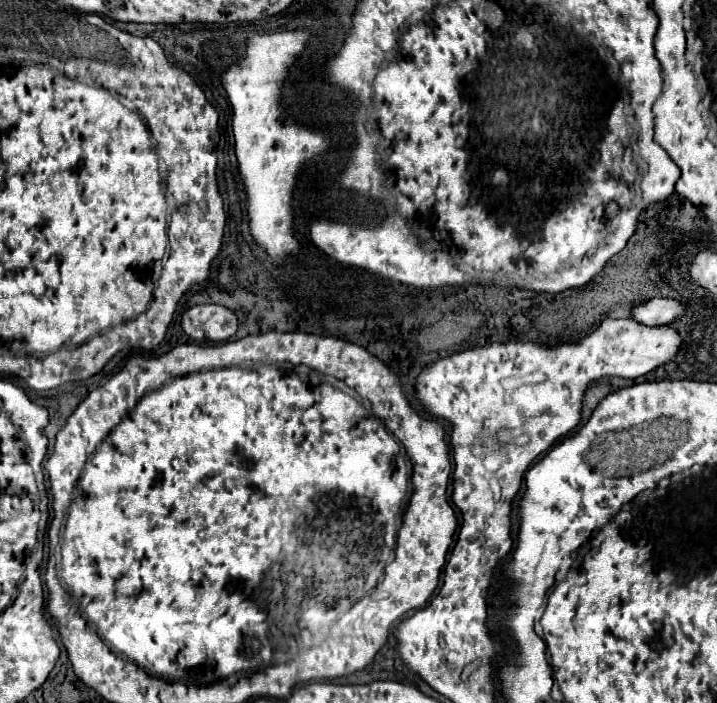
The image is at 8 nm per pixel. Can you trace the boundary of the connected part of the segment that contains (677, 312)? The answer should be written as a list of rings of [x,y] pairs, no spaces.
[[[651,298],[647,304],[641,304],[633,310],[633,318],[645,326],[661,326],[671,324],[685,316],[689,308],[679,300],[671,298]]]

